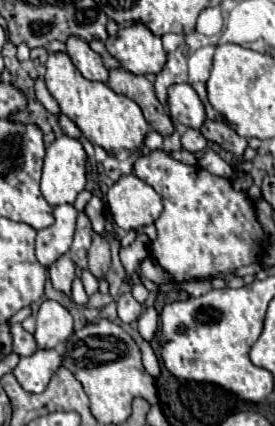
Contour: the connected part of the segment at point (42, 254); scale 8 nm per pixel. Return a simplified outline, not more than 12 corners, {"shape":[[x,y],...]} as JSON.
{"shape":[[53,208],[55,224],[37,232],[35,256],[51,266],[73,242],[77,210]]}

